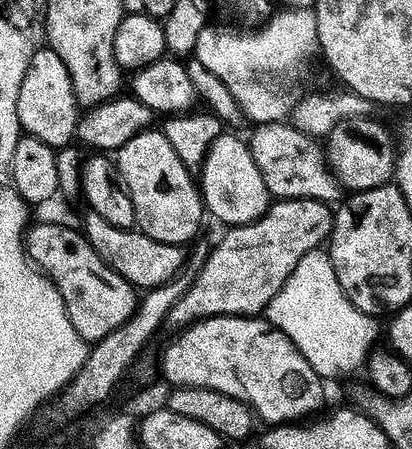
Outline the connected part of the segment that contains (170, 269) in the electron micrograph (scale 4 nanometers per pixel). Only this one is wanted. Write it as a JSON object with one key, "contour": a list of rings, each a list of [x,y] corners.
{"contour":[[[88,215],[85,237],[95,253],[112,268],[121,278],[125,278],[137,290],[159,288],[176,279],[183,268],[184,249],[177,244],[166,244],[149,238],[138,230],[127,231],[109,226],[105,219]]]}

